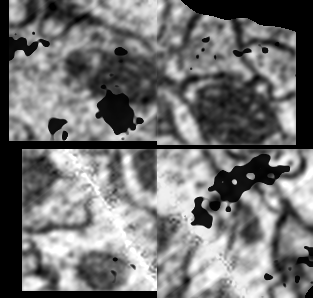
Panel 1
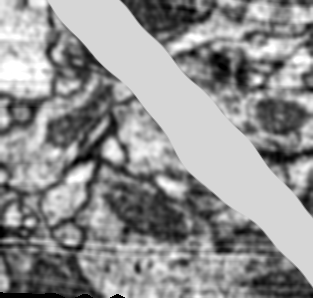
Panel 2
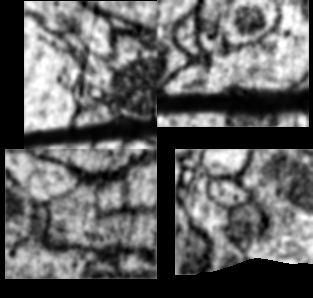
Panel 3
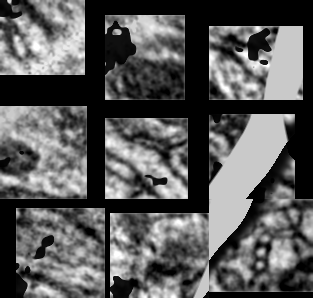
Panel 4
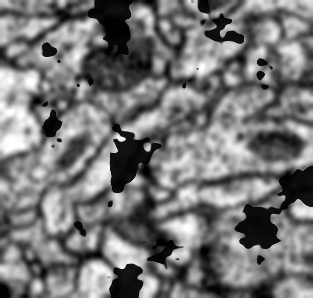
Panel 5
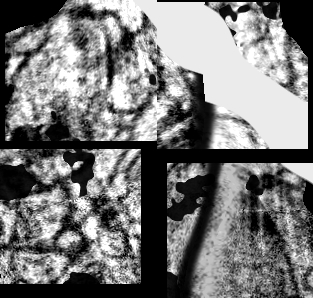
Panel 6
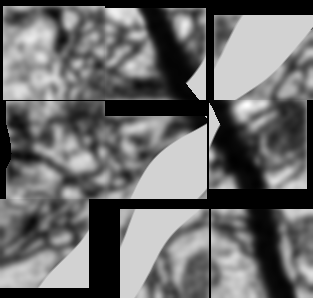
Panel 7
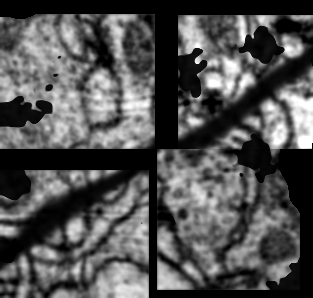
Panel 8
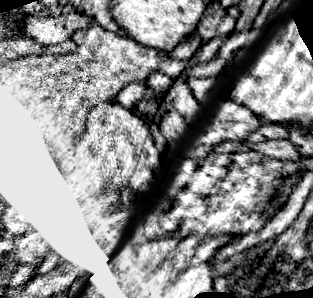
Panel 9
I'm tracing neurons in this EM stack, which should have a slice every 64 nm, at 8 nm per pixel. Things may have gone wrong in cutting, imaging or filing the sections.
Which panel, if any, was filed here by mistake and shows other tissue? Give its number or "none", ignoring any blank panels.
7

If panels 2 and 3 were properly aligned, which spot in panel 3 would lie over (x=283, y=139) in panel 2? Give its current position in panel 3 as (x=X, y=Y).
(x=95, y=158)

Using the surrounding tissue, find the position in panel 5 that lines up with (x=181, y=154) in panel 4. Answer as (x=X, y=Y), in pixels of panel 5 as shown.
(x=105, y=125)

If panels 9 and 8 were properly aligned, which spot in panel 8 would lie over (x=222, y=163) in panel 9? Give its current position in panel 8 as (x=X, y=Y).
(x=173, y=196)

